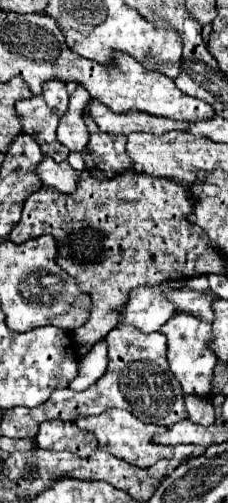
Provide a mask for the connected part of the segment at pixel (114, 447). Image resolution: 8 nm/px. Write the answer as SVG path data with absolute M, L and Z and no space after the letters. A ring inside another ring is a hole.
M107 409L105 413L101 415L93 415L93 417L81 417L81 421L75 421L81 429L85 431L91 431L97 441L99 441L99 449L105 449L107 453L119 457L119 459L125 459L137 467L149 467L153 463L157 463L159 459L167 457L167 459L185 459L185 457L191 457L195 453L195 445L177 445L177 447L163 447L163 445L155 445L151 441L151 437L155 433L163 433L165 427L159 427L159 425L149 425L149 423L143 423L139 421L137 417L133 417L131 413L123 411L123 409Z

